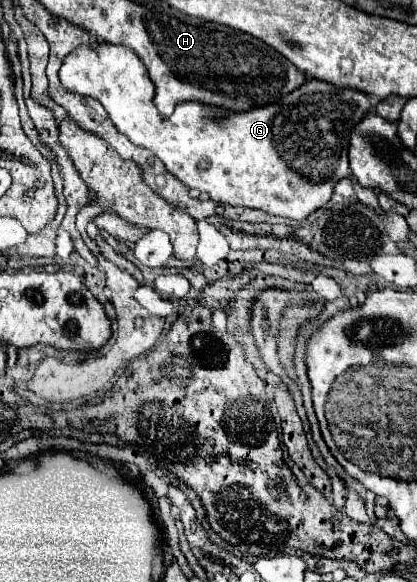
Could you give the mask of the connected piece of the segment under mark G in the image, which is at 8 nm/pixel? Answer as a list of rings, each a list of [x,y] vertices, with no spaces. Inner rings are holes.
[[[109,42],[77,46],[65,58],[59,78],[69,92],[99,100],[115,128],[135,146],[147,148],[151,154],[155,154],[165,164],[167,172],[183,182],[189,190],[205,194],[217,204],[255,208],[291,220],[305,220],[311,212],[329,202],[335,182],[349,174],[347,150],[351,130],[365,118],[367,112],[373,110],[373,98],[361,90],[337,88],[329,82],[307,78],[303,86],[289,92],[279,102],[263,108],[225,112],[225,116],[215,118],[217,108],[201,102],[179,102],[173,116],[163,120],[151,102],[151,80],[137,54],[125,46],[113,46]]]

